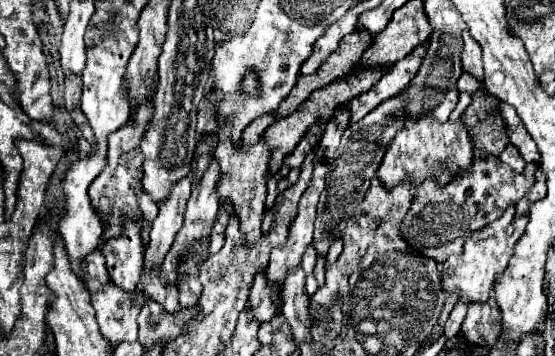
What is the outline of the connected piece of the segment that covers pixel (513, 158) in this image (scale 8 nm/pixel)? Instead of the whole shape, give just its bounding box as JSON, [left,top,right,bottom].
[501,143,525,173]

